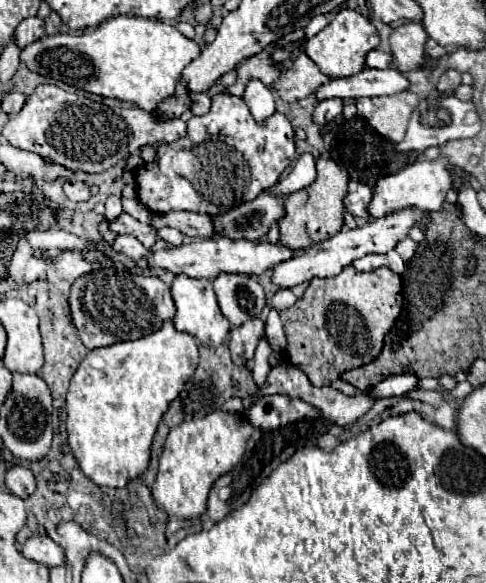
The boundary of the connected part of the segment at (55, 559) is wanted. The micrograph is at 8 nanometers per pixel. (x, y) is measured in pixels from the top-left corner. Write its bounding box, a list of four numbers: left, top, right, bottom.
[23,537,65,567]

